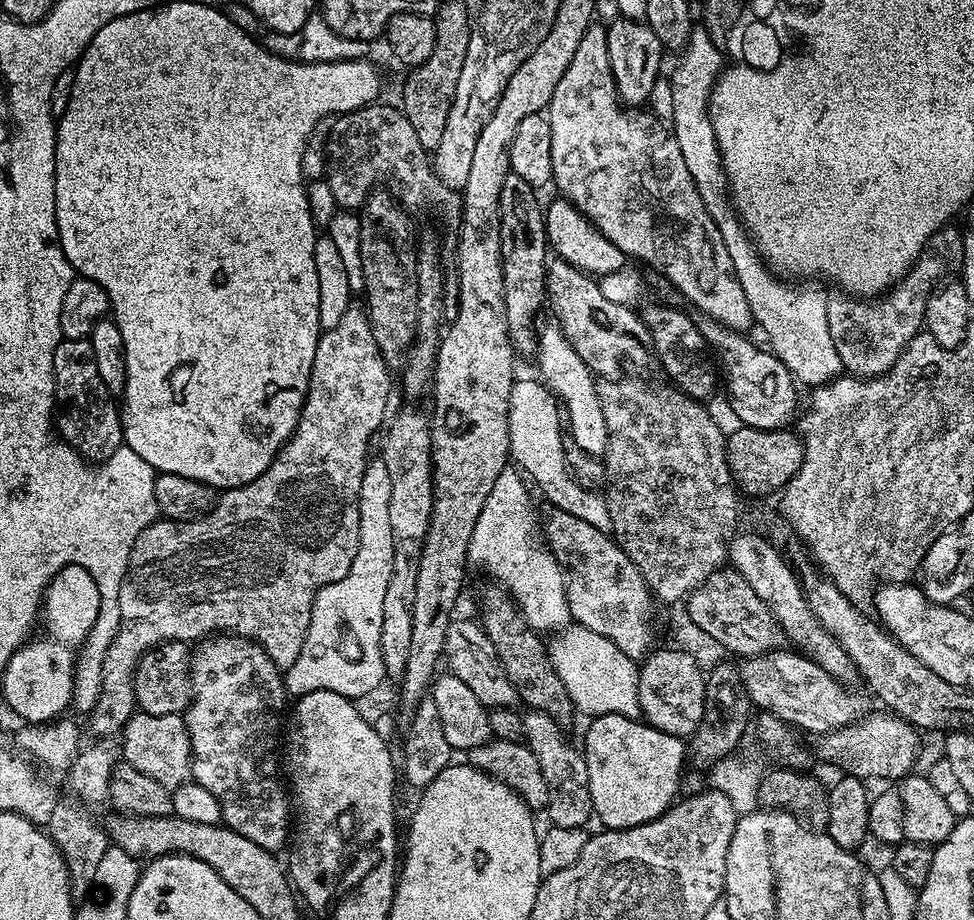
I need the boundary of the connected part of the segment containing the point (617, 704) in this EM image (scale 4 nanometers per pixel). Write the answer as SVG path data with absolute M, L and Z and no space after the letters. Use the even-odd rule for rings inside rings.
M575 622L559 629L551 640L547 645L548 656L558 678L562 678L562 686L566 686L566 694L570 694L572 707L577 713L585 712L588 718L611 712L631 720L640 716L637 661L622 654L622 650L618 650L610 638L602 638L602 634L594 634L594 630L586 630Z

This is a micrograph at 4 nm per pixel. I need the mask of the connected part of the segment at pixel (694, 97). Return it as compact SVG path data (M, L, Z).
M693 27L688 47L683 49L679 57L680 65L670 73L674 94L670 131L676 137L678 150L682 150L686 170L690 170L690 178L694 178L694 186L710 218L722 234L722 242L726 246L726 254L730 254L736 280L742 286L742 294L746 294L746 302L750 302L753 321L758 328L760 324L765 338L768 339L767 347L772 355L787 366L788 371L801 385L827 386L841 375L842 365L838 350L834 350L834 338L830 338L830 322L826 322L825 293L815 292L812 288L799 288L796 285L799 283L777 276L760 259L726 191L718 142L714 126L708 117L708 99L726 64L720 57L720 52L721 45L712 41L704 27Z

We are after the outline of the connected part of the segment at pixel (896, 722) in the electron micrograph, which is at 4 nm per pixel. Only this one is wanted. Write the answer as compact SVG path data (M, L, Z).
M879 710L873 716L862 718L855 724L836 728L819 737L816 748L824 760L837 764L847 775L858 776L865 782L871 780L903 781L913 771L920 756L921 733L913 724L887 710Z

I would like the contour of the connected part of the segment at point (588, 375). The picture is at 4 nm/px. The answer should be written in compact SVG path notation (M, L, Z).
M559 326L540 328L534 349L536 364L540 367L543 383L562 405L566 417L566 428L572 431L572 440L579 451L588 453L593 458L600 458L608 452L608 427L602 414L602 402L594 373L585 366L582 358L570 346Z

